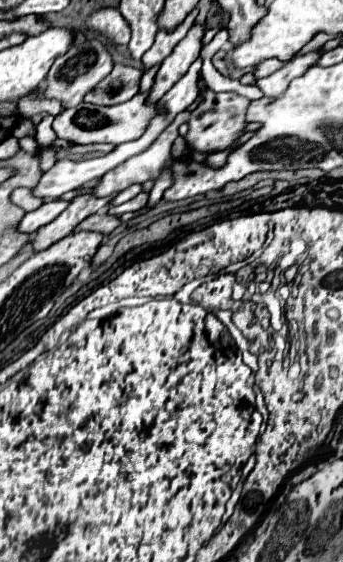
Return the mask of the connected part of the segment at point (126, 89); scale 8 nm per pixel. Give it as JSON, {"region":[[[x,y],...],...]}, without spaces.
{"region":[[[115,65],[113,71],[85,97],[85,101],[97,105],[117,105],[129,101],[139,91],[141,75],[141,69]]]}

